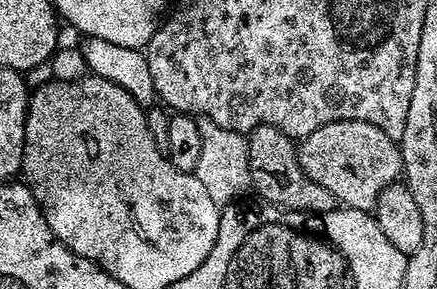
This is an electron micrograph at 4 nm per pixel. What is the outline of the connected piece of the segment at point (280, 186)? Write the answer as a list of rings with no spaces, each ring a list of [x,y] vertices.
[[[260,125],[249,138],[249,183],[260,200],[266,201],[280,209],[290,209],[300,213],[326,213],[335,211],[339,207],[335,195],[327,191],[327,187],[319,187],[297,158],[298,146],[294,138],[287,136],[270,125]]]

